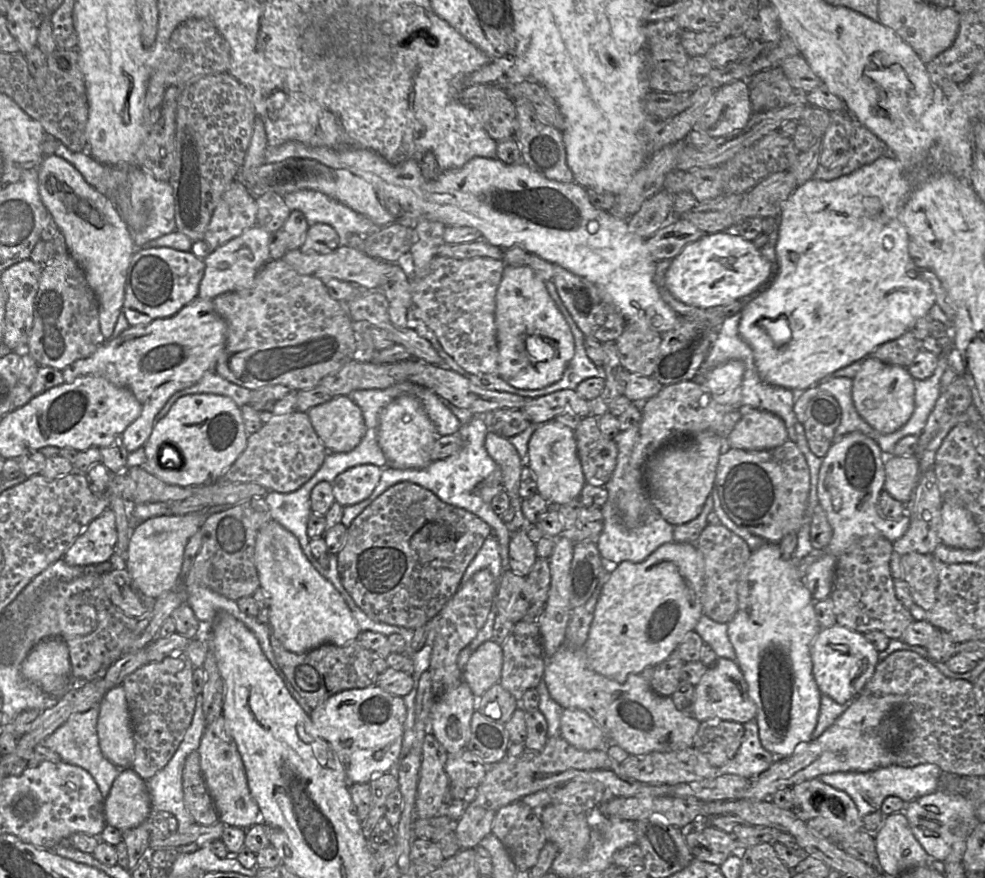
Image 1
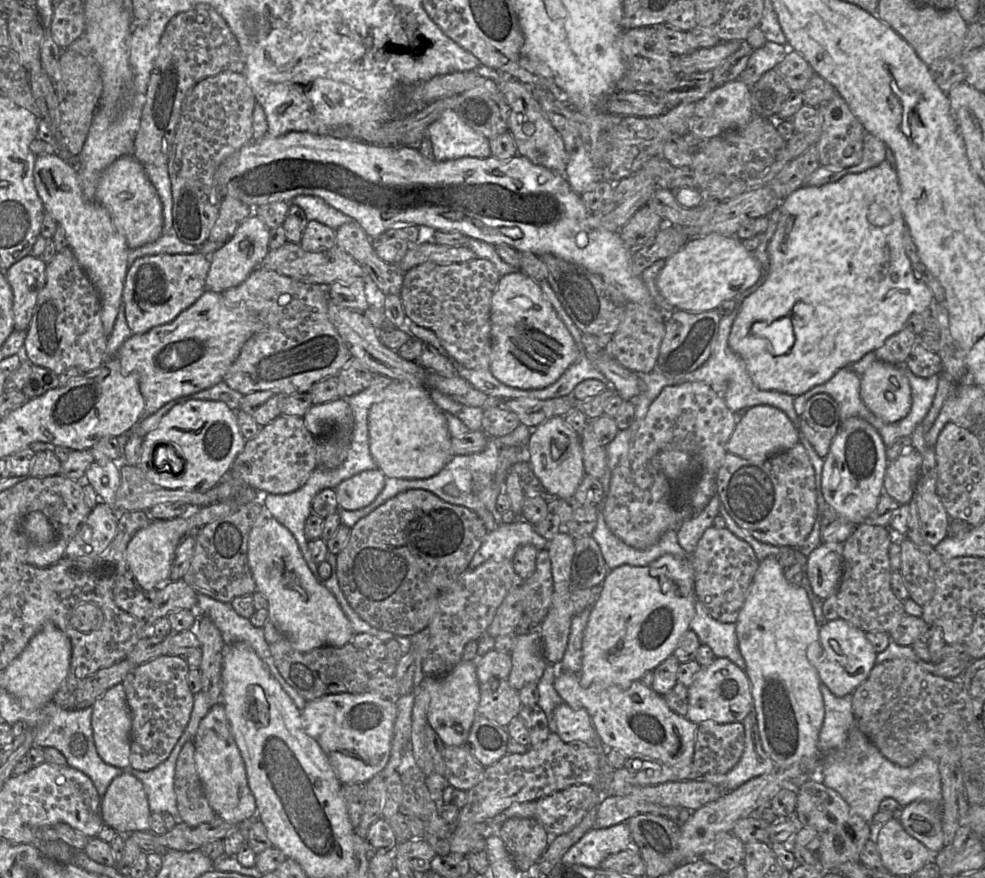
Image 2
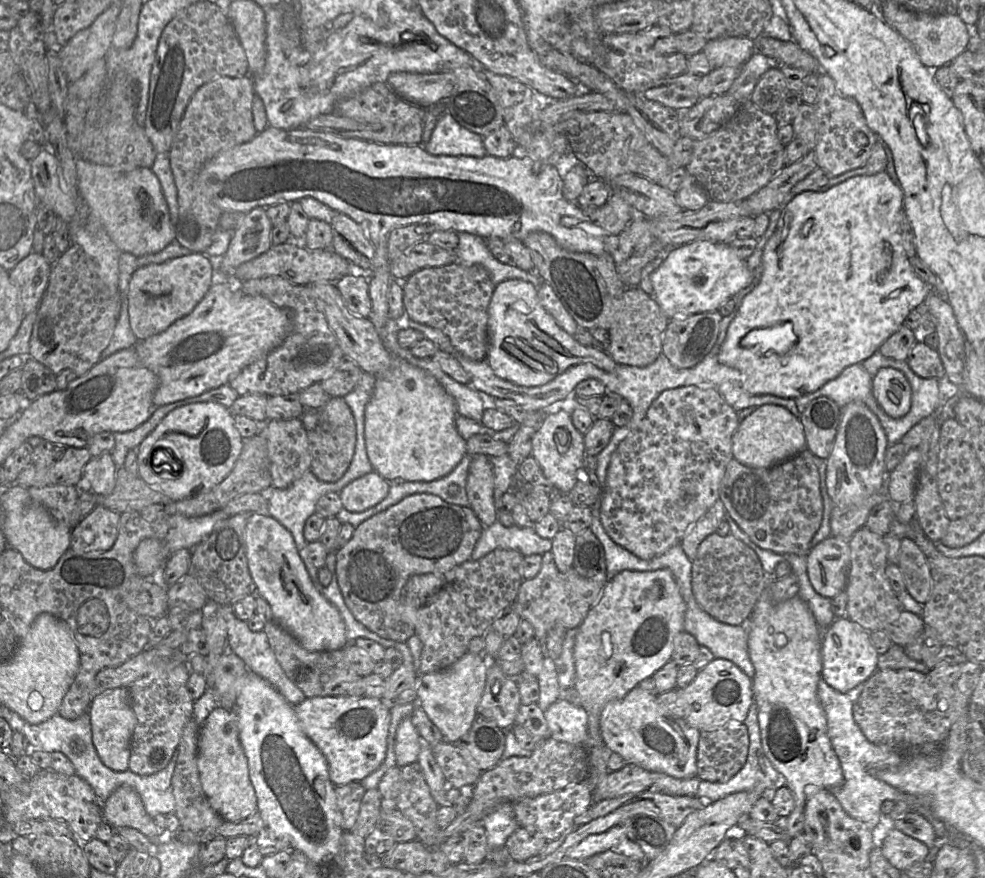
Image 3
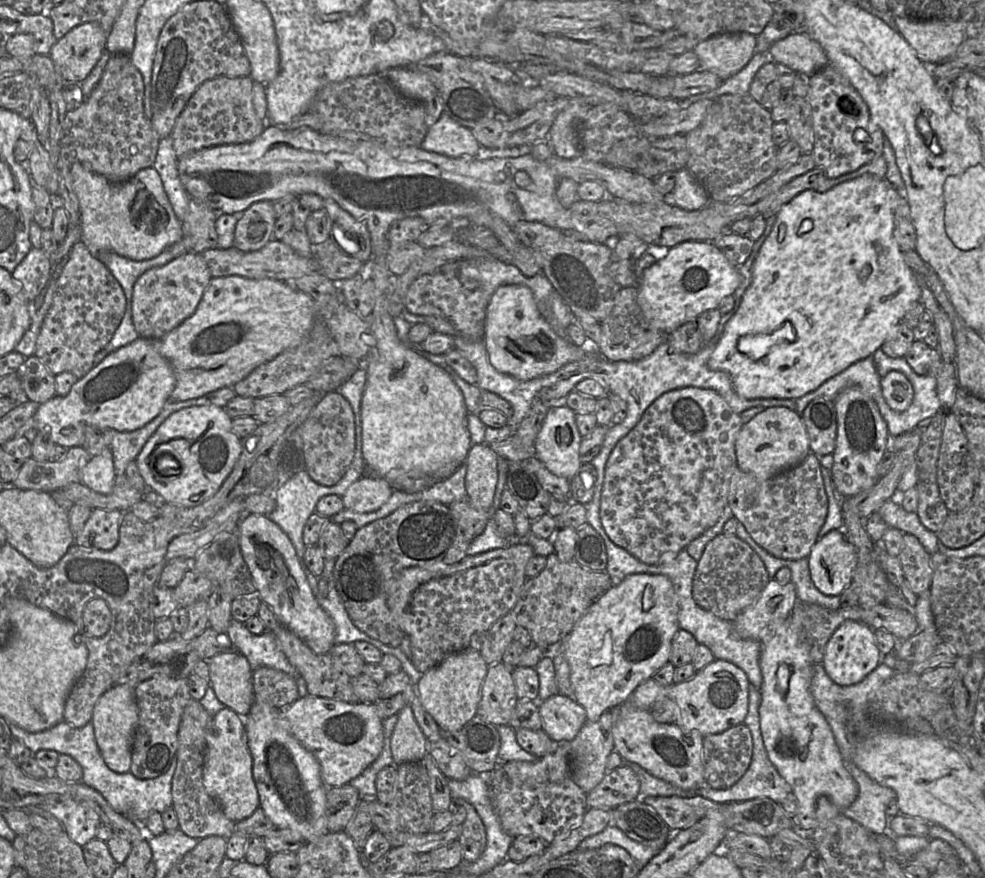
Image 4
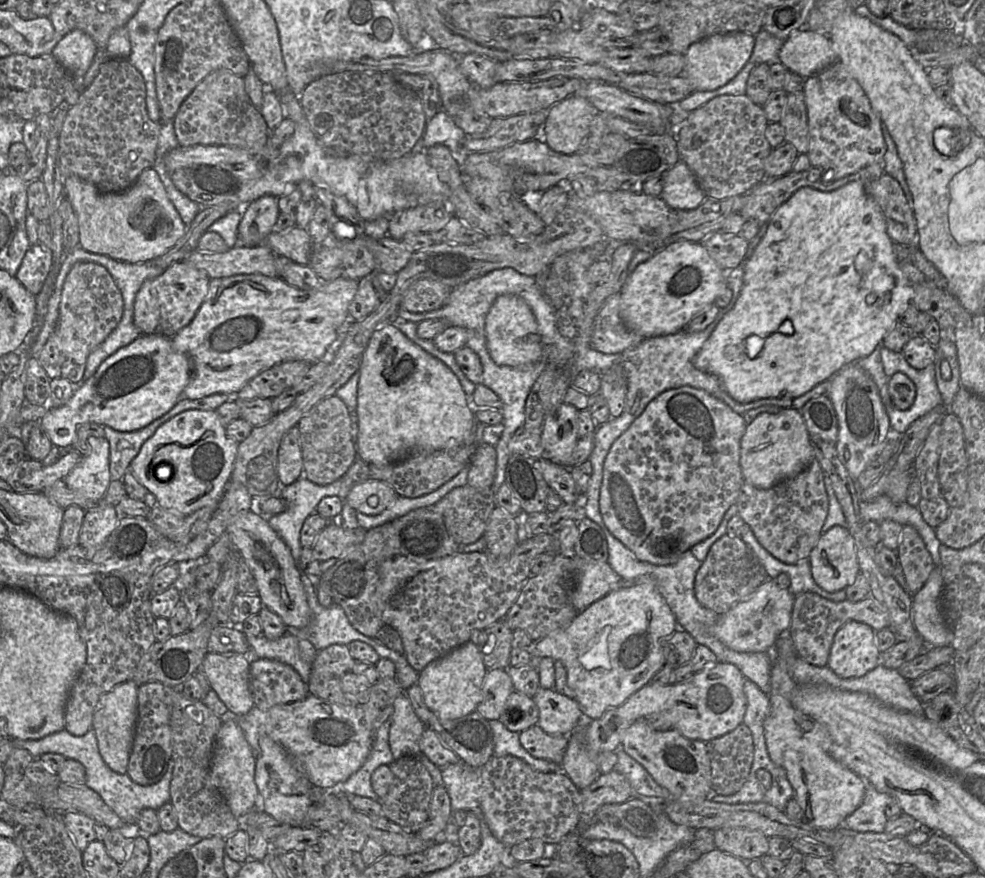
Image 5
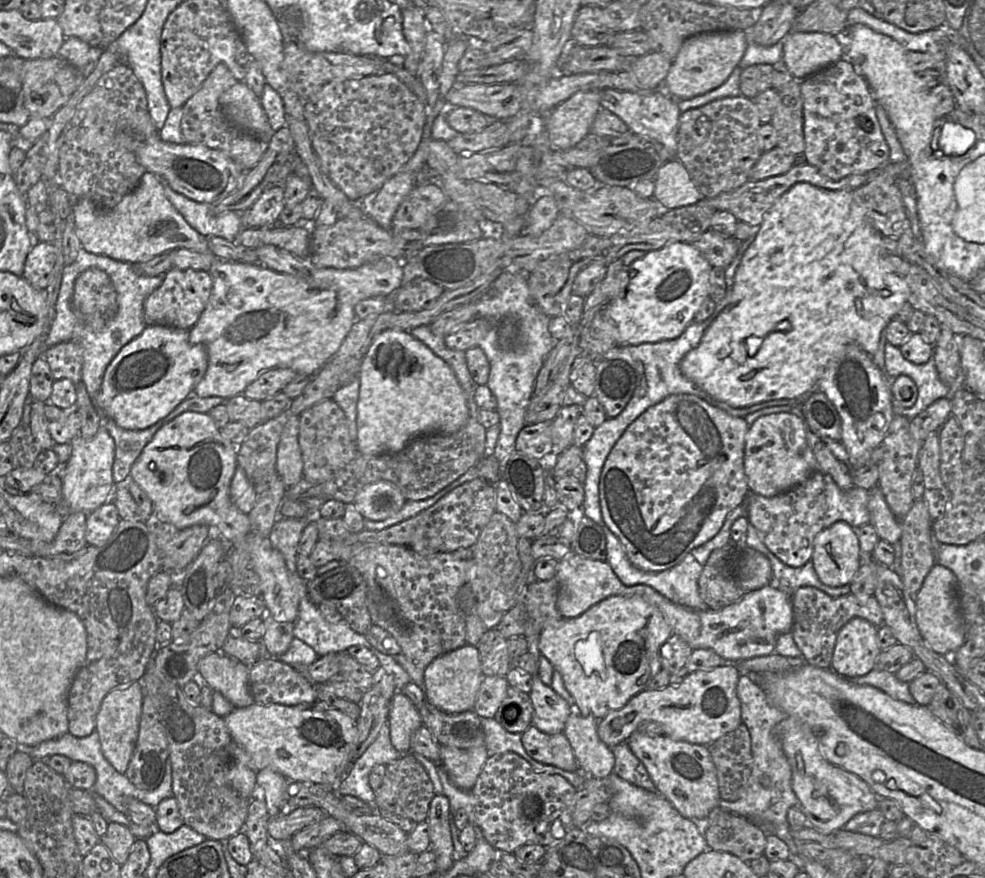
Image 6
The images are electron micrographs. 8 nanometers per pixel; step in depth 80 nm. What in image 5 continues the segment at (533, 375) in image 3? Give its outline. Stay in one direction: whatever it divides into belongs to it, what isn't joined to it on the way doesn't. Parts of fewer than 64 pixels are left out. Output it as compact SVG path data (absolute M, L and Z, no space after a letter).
M505 294L495 299L486 316L485 337L489 355L497 365L520 367L542 356L543 344L535 317L519 296Z

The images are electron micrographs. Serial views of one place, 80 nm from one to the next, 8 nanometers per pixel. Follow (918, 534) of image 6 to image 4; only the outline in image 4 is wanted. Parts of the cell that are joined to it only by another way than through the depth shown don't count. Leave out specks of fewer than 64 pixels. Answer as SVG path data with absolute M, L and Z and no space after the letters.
M906 533L903 535L902 549L898 558L904 578L917 596L930 588L933 577L930 557L915 536Z

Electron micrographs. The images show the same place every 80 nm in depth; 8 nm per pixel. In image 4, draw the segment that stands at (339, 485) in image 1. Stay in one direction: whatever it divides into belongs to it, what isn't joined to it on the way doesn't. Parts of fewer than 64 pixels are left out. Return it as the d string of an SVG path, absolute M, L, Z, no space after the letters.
M361 477L341 497L344 508L357 513L369 513L384 505L393 491L384 478Z

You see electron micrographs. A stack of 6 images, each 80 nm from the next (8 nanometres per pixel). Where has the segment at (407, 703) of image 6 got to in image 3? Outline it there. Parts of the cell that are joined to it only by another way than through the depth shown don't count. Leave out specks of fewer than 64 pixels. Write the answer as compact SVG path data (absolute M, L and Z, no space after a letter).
M411 717L405 718L399 725L395 738L395 756L397 767L402 768L417 762L423 739L414 726Z

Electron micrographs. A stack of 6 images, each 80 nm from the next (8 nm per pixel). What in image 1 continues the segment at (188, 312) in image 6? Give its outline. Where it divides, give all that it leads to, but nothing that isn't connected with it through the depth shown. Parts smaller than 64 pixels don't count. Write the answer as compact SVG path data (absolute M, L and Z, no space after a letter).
M168 247L137 249L127 271L122 308L130 326L146 326L156 319L177 314L198 297L204 272L204 261L191 252Z

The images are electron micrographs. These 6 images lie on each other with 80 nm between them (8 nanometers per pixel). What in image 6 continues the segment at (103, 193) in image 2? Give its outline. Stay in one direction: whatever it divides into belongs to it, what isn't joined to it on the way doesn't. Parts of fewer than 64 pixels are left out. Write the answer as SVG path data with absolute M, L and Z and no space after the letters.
M146 171L137 187L113 208L102 208L91 200L73 200L72 213L81 247L89 253L130 264L146 262L178 249L210 253L208 238L194 230L166 198L157 175Z

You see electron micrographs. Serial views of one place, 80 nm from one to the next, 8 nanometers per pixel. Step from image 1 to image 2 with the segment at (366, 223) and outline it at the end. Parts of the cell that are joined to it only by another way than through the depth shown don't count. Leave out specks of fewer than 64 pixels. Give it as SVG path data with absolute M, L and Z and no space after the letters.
M299 195L292 201L305 212L308 221L318 221L336 231L343 224L352 221L352 219L327 204L317 196Z

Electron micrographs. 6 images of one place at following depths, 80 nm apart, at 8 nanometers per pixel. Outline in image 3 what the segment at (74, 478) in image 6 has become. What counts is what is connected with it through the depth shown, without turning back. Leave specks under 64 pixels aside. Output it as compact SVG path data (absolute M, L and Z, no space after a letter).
M104 452L92 457L85 465L81 484L96 496L108 496L114 490L117 469L112 453Z

